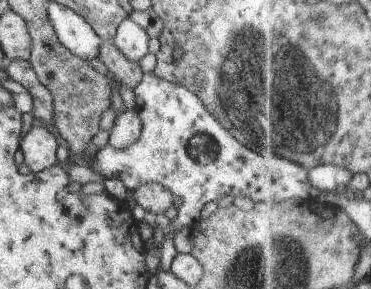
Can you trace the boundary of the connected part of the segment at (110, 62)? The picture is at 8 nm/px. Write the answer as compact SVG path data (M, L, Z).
M111 42L100 44L97 57L106 66L107 72L112 72L122 86L133 89L140 82L143 74L138 67L138 63L126 60L125 56L122 56L118 52L118 48Z

